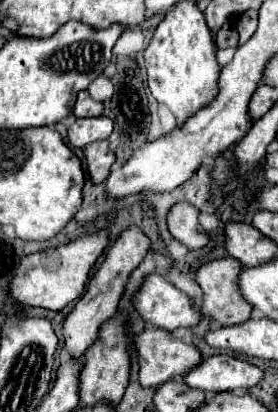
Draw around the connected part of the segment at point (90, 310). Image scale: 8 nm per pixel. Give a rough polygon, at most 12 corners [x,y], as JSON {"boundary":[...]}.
{"boundary":[[124,230],[64,320],[70,358],[82,360],[116,314],[128,274],[150,240]]}

